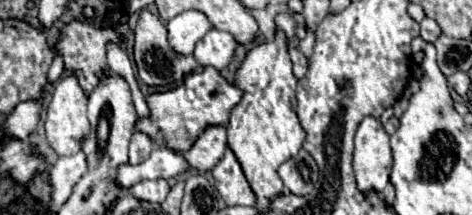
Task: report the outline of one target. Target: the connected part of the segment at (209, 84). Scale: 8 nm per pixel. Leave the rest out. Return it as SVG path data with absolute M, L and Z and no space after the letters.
M204 67L202 73L190 73L186 81L170 91L152 93L146 97L150 117L138 117L134 123L134 131L146 133L156 145L186 151L194 145L194 141L204 133L204 129L212 125L228 125L230 111L242 99L242 91L228 83L214 67Z

